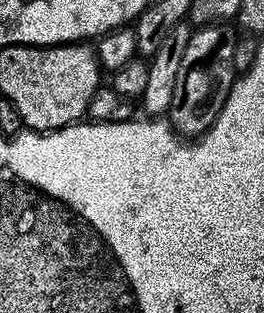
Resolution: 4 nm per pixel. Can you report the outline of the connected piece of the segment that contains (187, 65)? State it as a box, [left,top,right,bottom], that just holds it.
[166,22,238,137]

